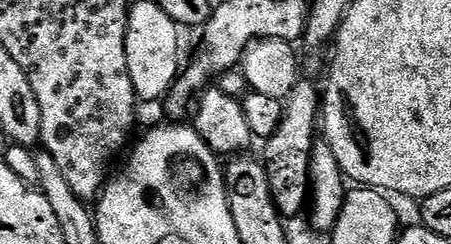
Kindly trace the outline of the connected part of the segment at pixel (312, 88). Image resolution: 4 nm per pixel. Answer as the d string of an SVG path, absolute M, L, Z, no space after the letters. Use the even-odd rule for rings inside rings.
M299 78L283 100L283 117L277 130L262 145L261 160L267 169L272 200L283 218L304 211L309 200L310 158L317 141L317 125L321 120L321 88L311 80Z

